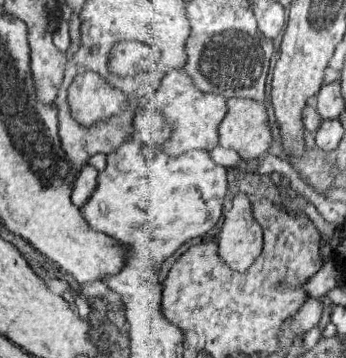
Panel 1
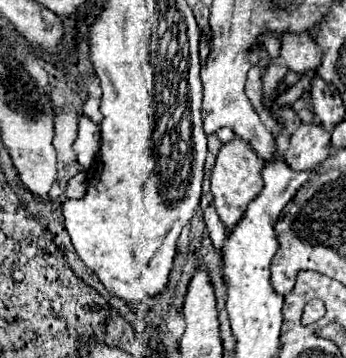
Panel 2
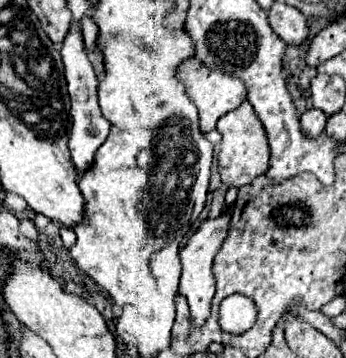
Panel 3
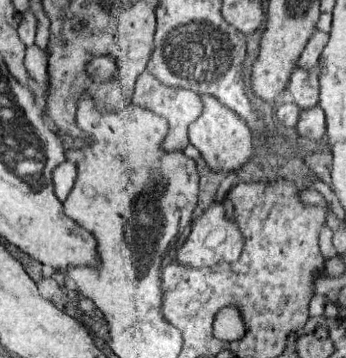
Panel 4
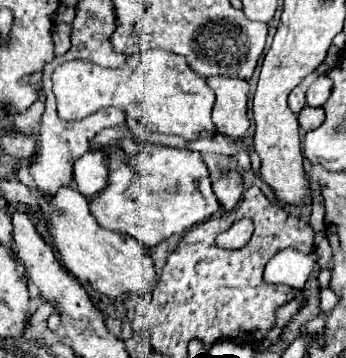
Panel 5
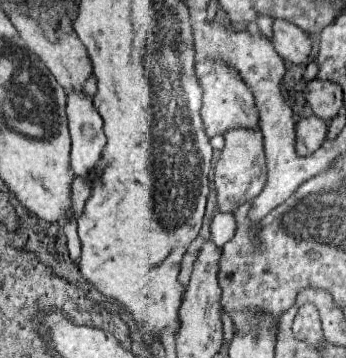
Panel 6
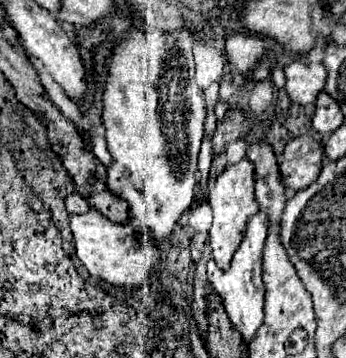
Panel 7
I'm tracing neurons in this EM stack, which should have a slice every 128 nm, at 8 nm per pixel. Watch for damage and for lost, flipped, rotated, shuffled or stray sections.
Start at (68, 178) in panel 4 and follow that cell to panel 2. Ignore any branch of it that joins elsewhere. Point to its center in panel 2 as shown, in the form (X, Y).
(86, 147)

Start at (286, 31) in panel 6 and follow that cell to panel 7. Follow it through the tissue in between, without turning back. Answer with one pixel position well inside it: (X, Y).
(305, 81)

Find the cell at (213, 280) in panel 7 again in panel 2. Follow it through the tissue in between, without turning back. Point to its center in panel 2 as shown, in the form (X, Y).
(255, 311)

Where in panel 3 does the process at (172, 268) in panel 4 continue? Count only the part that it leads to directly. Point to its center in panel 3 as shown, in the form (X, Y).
(296, 242)

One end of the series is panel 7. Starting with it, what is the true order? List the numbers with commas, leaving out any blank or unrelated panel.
7, 2, 6, 3, 4, 1, 5

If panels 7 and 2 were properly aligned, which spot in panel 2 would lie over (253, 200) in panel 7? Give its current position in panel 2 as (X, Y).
(256, 188)

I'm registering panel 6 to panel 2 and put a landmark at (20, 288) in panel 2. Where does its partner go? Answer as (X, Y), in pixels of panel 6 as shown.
(16, 291)

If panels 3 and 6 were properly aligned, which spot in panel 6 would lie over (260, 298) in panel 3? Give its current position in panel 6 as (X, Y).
(270, 306)

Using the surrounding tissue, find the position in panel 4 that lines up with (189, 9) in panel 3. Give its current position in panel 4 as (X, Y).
(151, 21)

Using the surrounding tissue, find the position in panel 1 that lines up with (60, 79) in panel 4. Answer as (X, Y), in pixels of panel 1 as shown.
(89, 72)

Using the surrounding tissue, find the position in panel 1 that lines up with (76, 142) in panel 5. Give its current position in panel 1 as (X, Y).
(82, 158)

